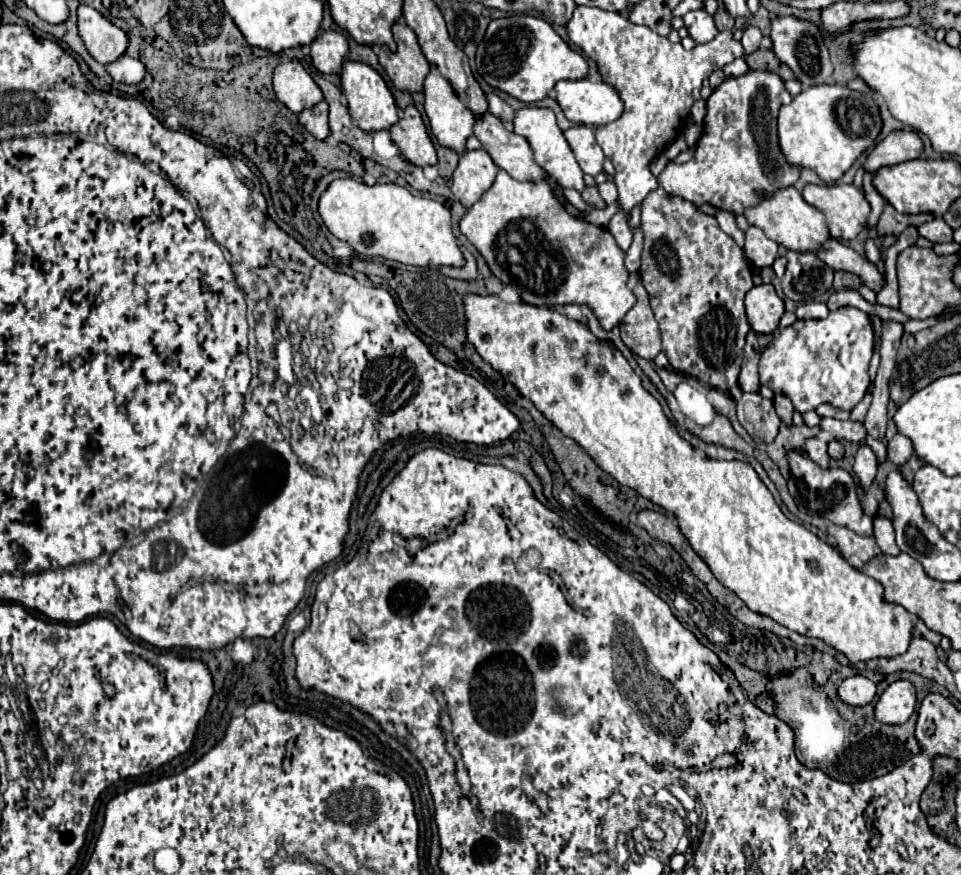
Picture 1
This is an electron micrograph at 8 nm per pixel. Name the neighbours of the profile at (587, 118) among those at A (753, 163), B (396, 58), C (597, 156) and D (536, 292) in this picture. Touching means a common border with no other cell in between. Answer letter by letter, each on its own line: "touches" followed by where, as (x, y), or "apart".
A: apart
B: apart
C: touches (584, 124)
D: apart

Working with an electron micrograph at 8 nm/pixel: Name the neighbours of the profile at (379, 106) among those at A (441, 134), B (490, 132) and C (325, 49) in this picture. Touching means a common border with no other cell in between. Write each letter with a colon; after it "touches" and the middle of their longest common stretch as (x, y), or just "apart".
A: apart
B: apart
C: touches (342, 65)

